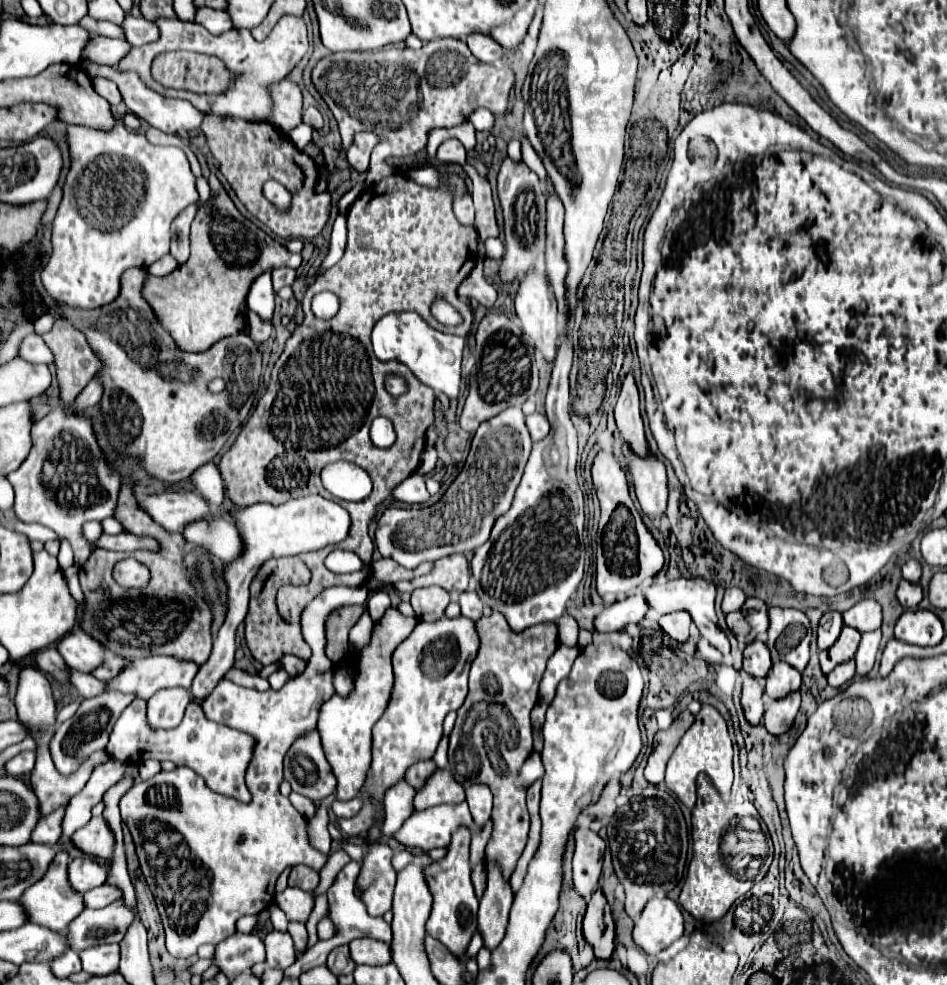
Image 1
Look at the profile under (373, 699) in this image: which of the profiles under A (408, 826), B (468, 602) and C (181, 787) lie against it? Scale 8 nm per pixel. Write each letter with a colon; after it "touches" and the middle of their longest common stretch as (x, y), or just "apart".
A: apart
B: apart
C: touches (319, 711)

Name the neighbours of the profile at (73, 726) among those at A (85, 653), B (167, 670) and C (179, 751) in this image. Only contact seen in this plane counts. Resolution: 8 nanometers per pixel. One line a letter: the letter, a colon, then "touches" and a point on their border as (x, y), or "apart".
A: apart
B: touches (122, 692)
C: touches (116, 721)

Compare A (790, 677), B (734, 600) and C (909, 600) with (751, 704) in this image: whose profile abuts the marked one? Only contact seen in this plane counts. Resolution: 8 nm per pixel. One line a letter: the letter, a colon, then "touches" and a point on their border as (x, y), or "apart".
A: touches (763, 689)
B: apart
C: apart

